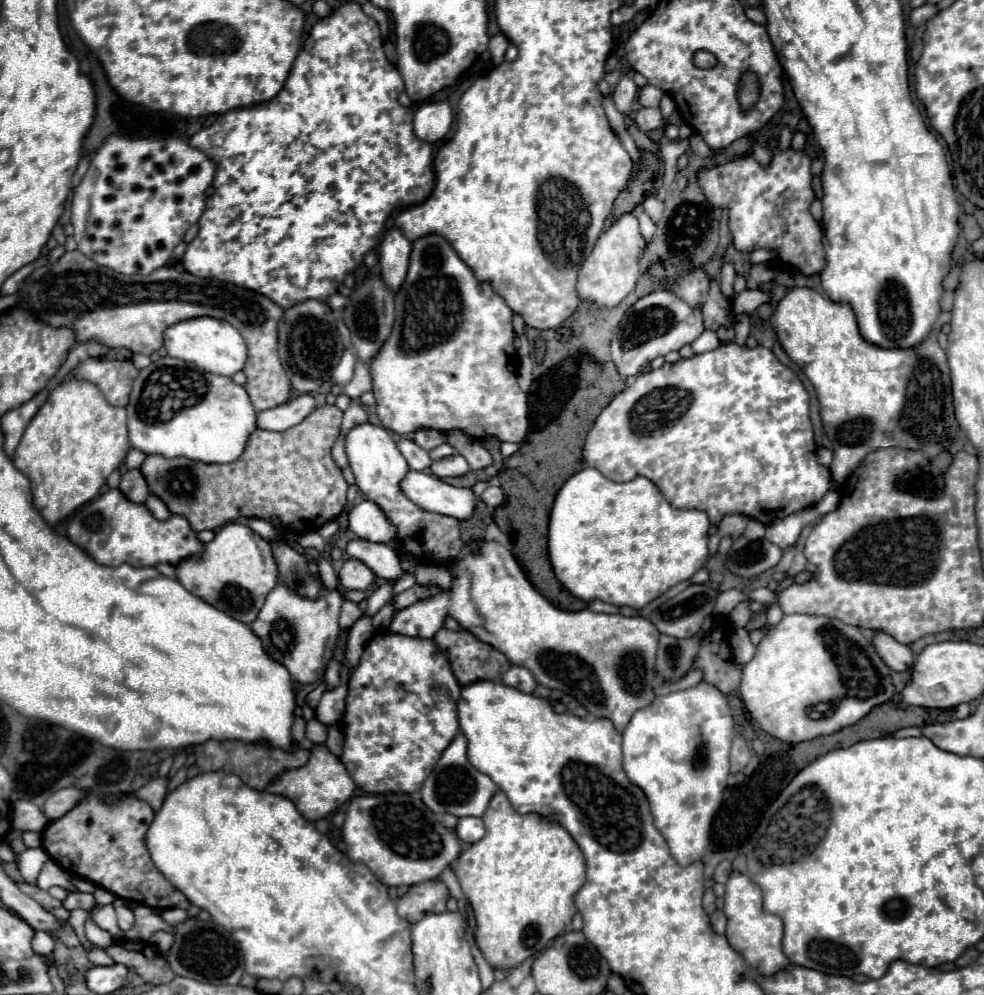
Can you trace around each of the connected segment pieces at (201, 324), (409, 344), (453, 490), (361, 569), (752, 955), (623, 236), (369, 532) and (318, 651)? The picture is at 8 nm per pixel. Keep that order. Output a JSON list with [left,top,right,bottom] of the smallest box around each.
[[164,316,246,376],[370,234,528,442],[400,470,476,520],[338,558,374,590],[724,870,790,976],[578,214,646,308],[350,500,396,542],[250,584,342,684]]

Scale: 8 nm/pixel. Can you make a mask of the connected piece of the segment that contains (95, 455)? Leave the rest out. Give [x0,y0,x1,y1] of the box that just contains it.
[14,376,128,524]

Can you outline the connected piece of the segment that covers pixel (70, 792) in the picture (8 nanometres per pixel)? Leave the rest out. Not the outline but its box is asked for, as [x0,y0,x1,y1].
[44,788,86,822]

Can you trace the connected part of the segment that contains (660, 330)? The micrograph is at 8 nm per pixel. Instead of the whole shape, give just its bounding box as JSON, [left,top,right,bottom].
[612,290,704,378]

